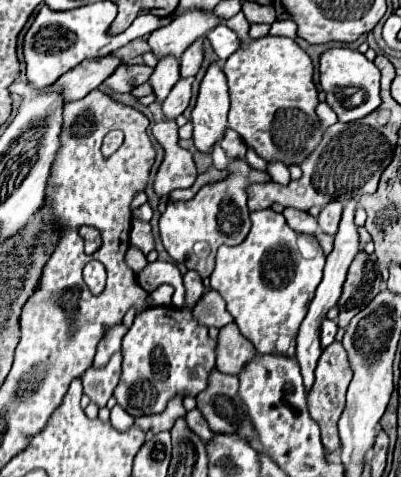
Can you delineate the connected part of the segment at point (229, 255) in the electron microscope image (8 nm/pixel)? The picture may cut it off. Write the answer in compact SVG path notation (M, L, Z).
M265 209L265 211L255 211L255 213L251 213L251 221L253 221L253 227L251 227L245 243L241 243L241 245L237 245L237 247L219 247L217 257L215 257L215 269L213 269L211 277L209 277L209 279L211 279L211 289L215 289L215 291L225 299L227 311L231 313L231 317L233 317L233 321L237 323L239 331L253 343L253 347L255 347L261 355L293 357L293 355L295 355L295 337L297 337L301 319L305 319L305 311L307 311L307 307L309 307L309 303L311 303L311 299L313 299L313 295L315 295L315 289L317 289L317 285L319 285L319 281L321 281L321 273L323 273L323 265L325 265L325 255L323 255L323 251L321 251L315 235L303 235L303 233L293 231L293 229L285 223L283 215L281 215L281 213L275 213L273 209Z

